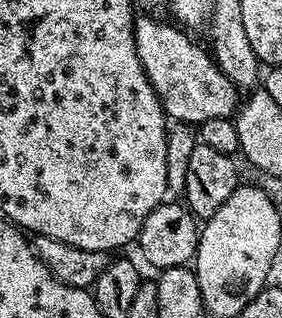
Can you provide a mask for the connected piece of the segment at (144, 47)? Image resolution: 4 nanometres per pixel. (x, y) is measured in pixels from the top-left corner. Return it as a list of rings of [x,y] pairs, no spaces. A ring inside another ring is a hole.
[[[156,16],[143,17],[137,17],[134,22],[138,60],[142,60],[142,68],[165,115],[176,124],[199,124],[214,117],[231,119],[238,109],[238,91],[220,71],[220,65],[211,53],[205,47],[203,50],[198,43],[191,42],[179,25],[167,26]]]

